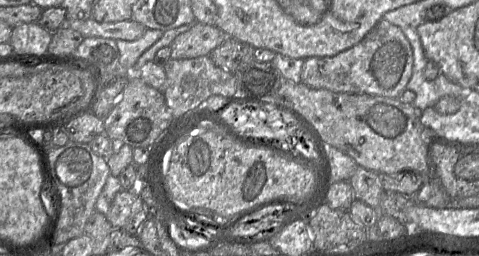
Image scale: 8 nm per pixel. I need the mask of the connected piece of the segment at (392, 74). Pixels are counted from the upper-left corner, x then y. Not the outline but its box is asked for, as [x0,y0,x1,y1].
[301,19,413,98]

